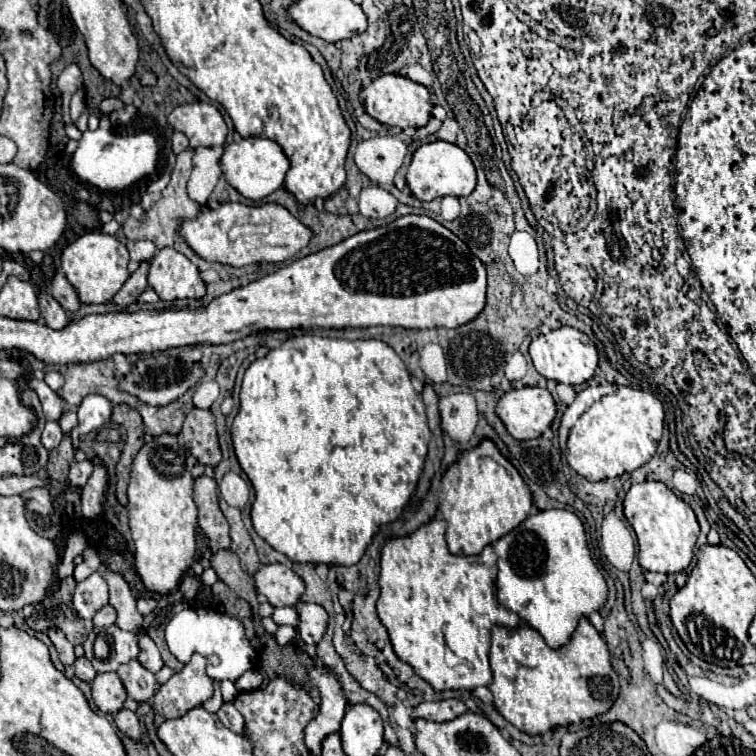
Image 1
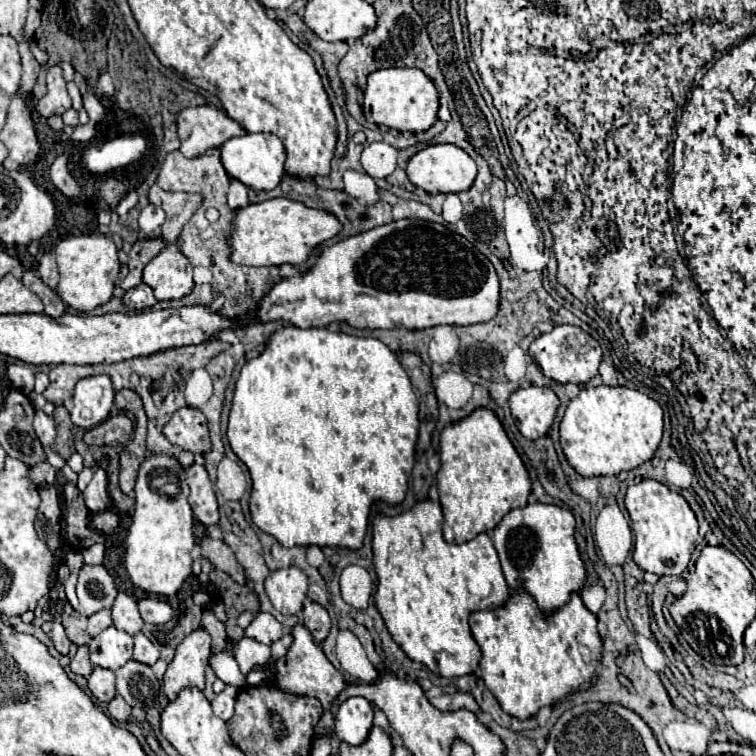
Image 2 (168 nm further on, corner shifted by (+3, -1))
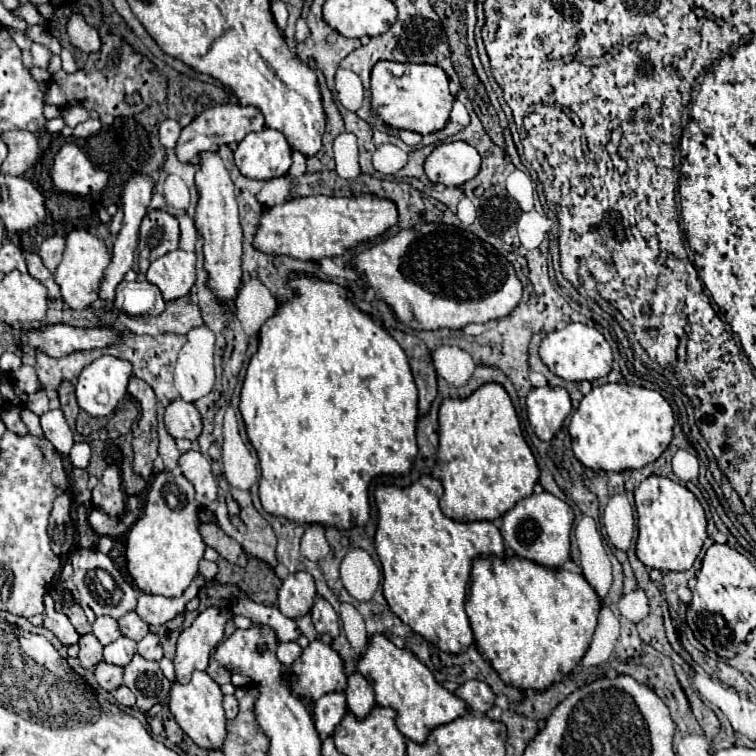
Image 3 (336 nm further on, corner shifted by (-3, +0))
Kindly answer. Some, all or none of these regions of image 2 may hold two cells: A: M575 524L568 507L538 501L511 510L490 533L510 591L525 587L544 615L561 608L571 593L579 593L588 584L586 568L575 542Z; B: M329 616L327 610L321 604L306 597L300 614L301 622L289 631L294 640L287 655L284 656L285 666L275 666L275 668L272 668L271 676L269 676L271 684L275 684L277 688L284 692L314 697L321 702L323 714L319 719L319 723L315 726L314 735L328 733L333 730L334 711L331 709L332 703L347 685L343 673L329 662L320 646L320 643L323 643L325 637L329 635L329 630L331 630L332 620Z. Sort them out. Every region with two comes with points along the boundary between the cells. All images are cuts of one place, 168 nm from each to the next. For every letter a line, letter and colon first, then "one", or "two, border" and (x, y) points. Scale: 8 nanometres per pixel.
A: one
B: two, border (302, 622), (302, 625), (312, 636), (313, 640), (319, 645)

